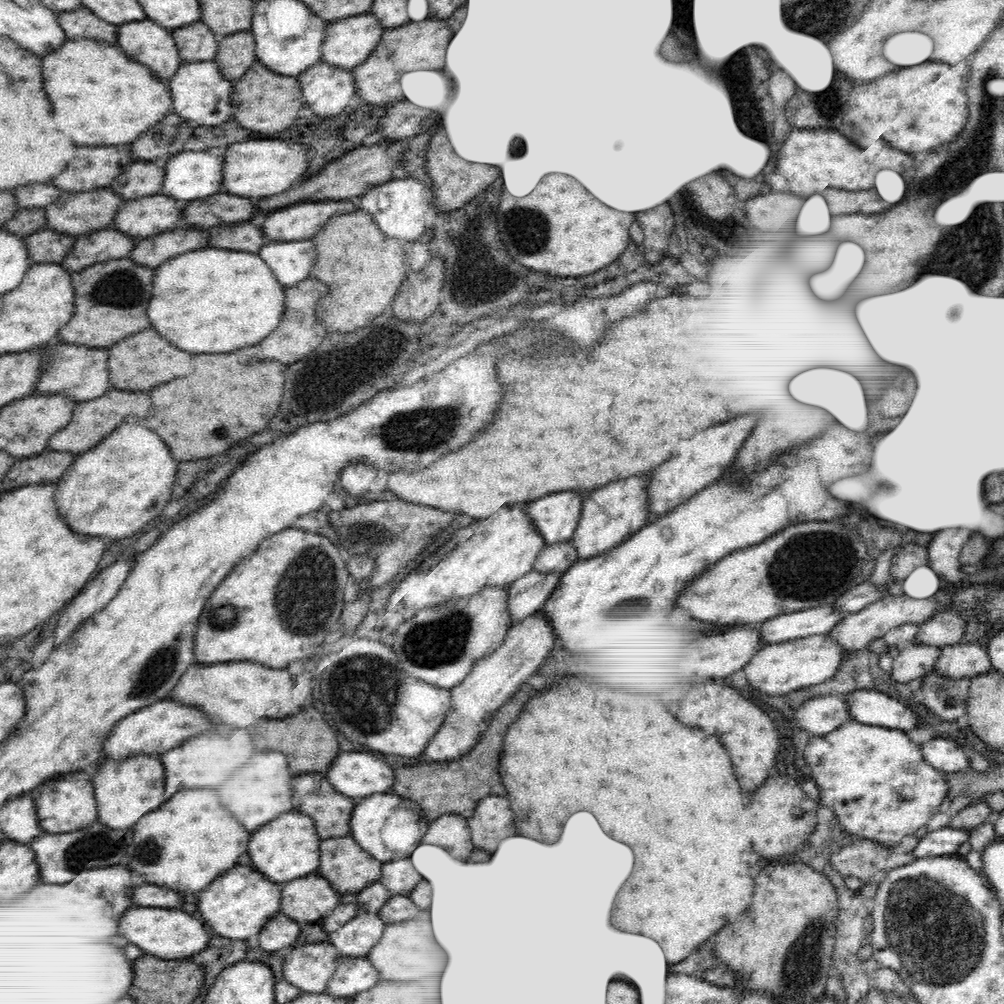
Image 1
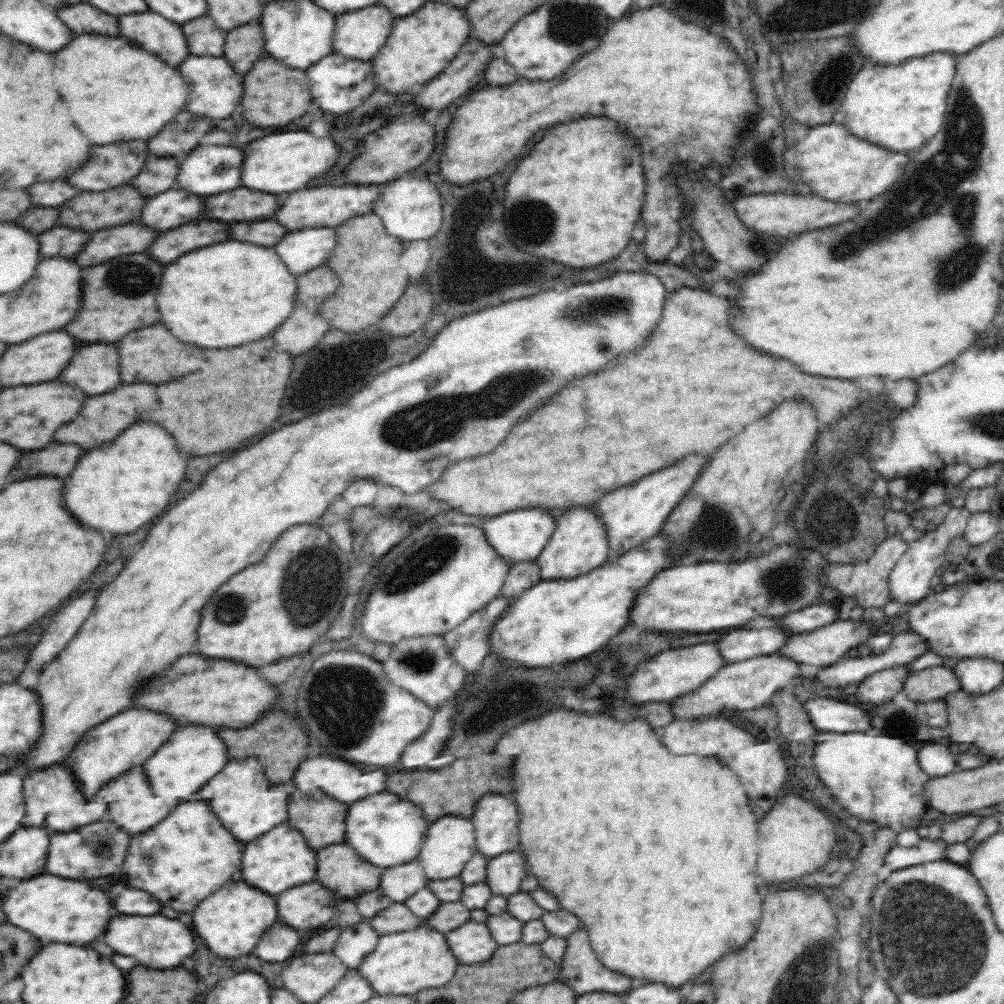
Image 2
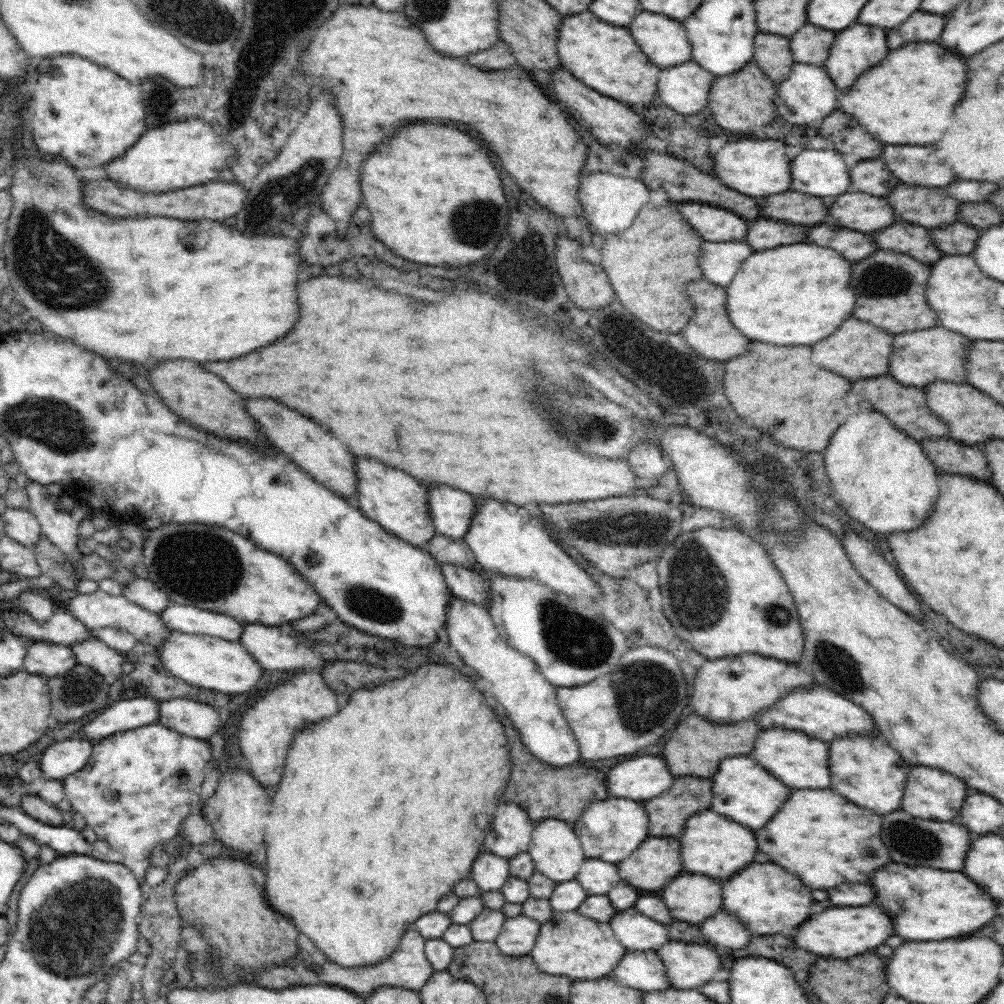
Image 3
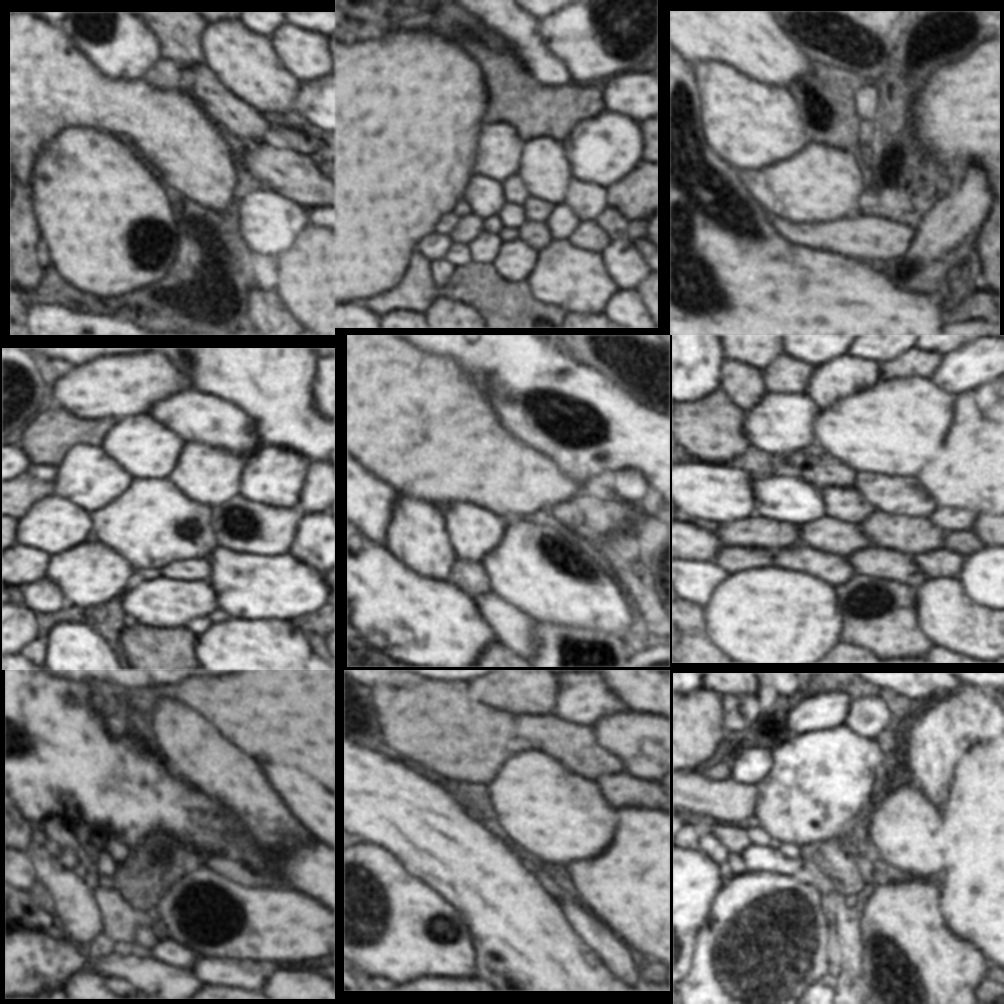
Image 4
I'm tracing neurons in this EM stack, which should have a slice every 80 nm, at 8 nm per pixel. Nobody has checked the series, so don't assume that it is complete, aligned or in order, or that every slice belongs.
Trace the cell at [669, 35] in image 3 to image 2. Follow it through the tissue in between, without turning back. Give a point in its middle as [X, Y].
[360, 35]

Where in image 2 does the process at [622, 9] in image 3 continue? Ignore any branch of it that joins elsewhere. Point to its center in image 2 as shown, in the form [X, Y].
[403, 0]

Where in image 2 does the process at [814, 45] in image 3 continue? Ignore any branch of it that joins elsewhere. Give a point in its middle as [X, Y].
[204, 37]

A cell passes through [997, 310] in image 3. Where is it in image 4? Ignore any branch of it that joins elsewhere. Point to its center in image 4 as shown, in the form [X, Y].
[946, 616]

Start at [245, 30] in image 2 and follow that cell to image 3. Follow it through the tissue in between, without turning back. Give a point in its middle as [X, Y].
[772, 53]

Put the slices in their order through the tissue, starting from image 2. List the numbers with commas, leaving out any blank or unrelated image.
2, 4, 1, 3

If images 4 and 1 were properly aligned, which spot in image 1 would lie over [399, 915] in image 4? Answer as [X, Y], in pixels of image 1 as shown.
[270, 604]

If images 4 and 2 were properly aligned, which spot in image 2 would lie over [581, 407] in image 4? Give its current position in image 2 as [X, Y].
[405, 411]

